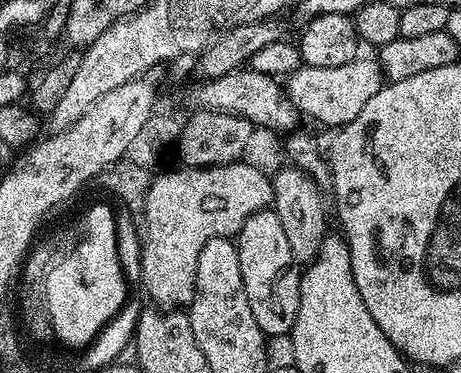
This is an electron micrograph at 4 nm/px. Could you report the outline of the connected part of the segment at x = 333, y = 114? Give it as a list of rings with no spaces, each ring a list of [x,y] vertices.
[[[357,56],[352,62],[332,68],[320,68],[301,65],[300,69],[287,75],[286,93],[288,99],[296,105],[301,115],[306,114],[324,126],[339,128],[350,124],[362,108],[366,108],[366,100],[380,91],[382,71],[379,61],[372,62],[364,56]]]

